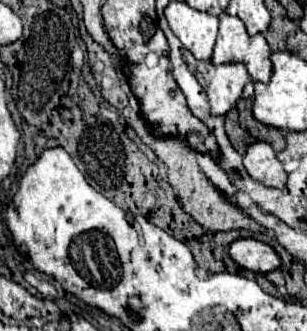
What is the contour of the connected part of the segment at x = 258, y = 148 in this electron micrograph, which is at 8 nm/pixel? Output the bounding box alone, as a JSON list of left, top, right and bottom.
[244,142,288,188]

